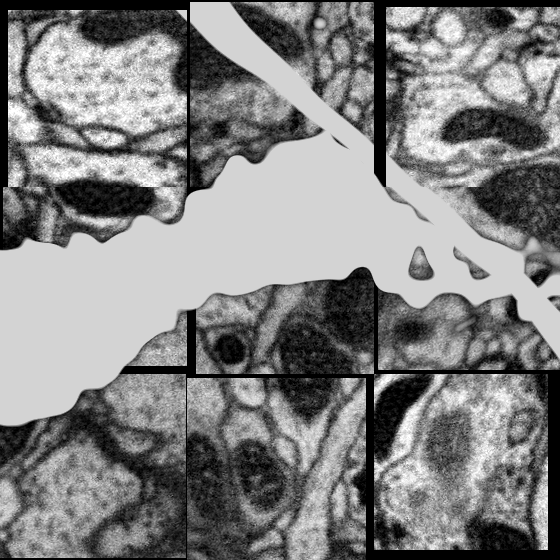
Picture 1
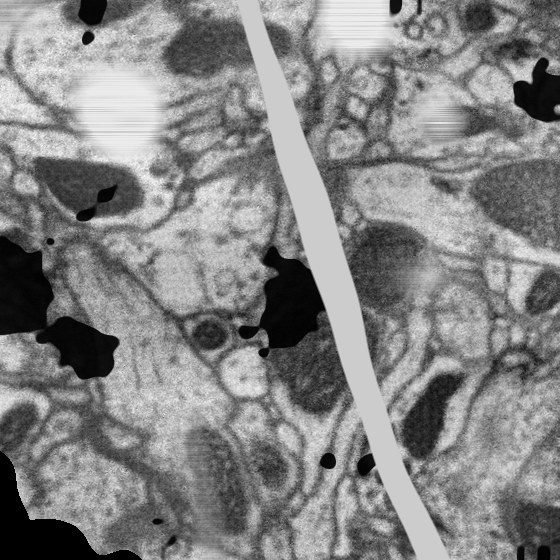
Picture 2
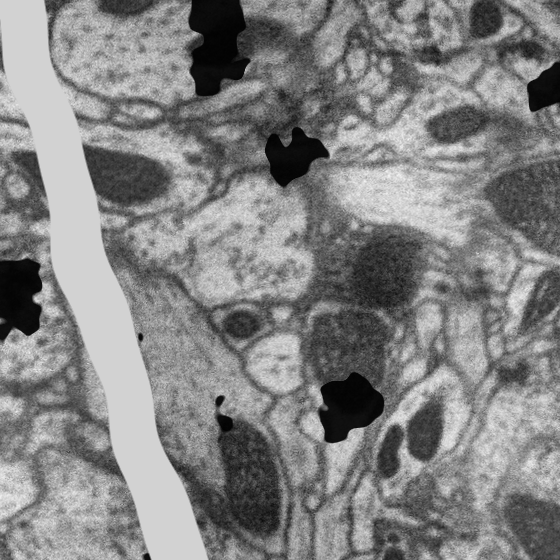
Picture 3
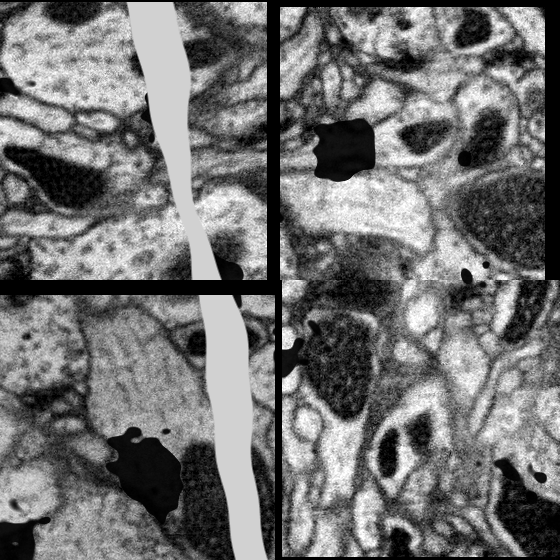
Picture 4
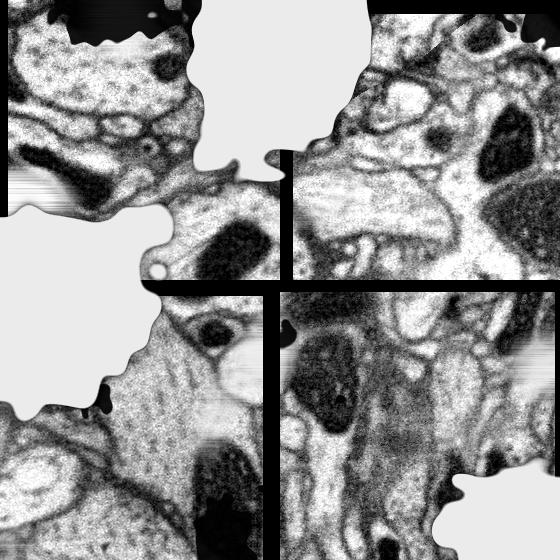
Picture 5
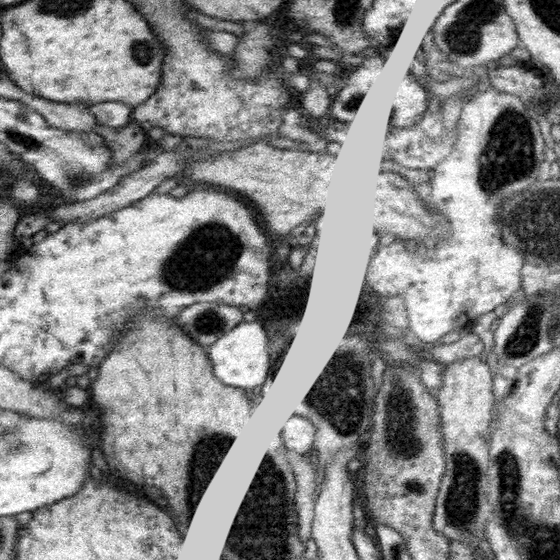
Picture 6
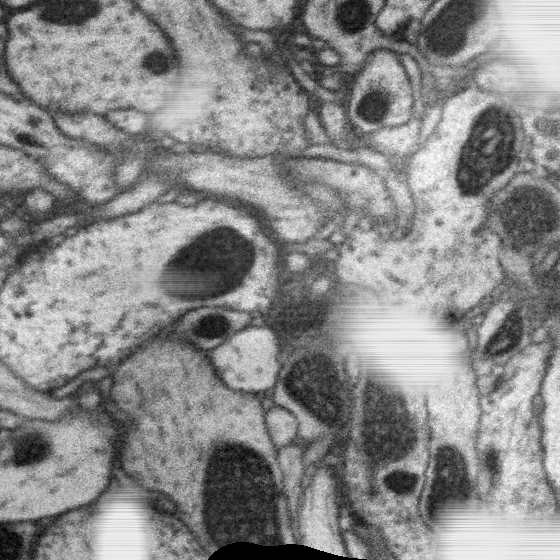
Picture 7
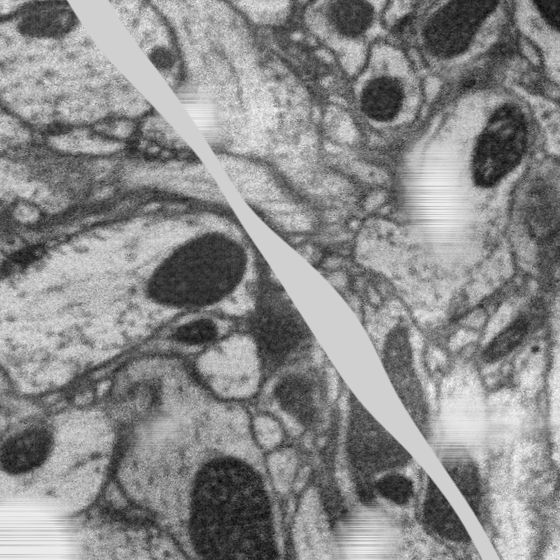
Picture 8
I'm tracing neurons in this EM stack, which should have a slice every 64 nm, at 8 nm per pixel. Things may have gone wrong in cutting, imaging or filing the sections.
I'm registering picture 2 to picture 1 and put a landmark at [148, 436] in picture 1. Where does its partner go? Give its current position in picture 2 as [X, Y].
[148, 431]

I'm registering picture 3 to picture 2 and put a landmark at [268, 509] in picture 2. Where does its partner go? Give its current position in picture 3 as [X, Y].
[294, 503]

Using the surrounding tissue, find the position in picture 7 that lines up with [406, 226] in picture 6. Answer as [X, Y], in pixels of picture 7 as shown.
[381, 216]

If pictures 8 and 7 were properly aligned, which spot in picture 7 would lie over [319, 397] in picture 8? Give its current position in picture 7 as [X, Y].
[334, 387]

